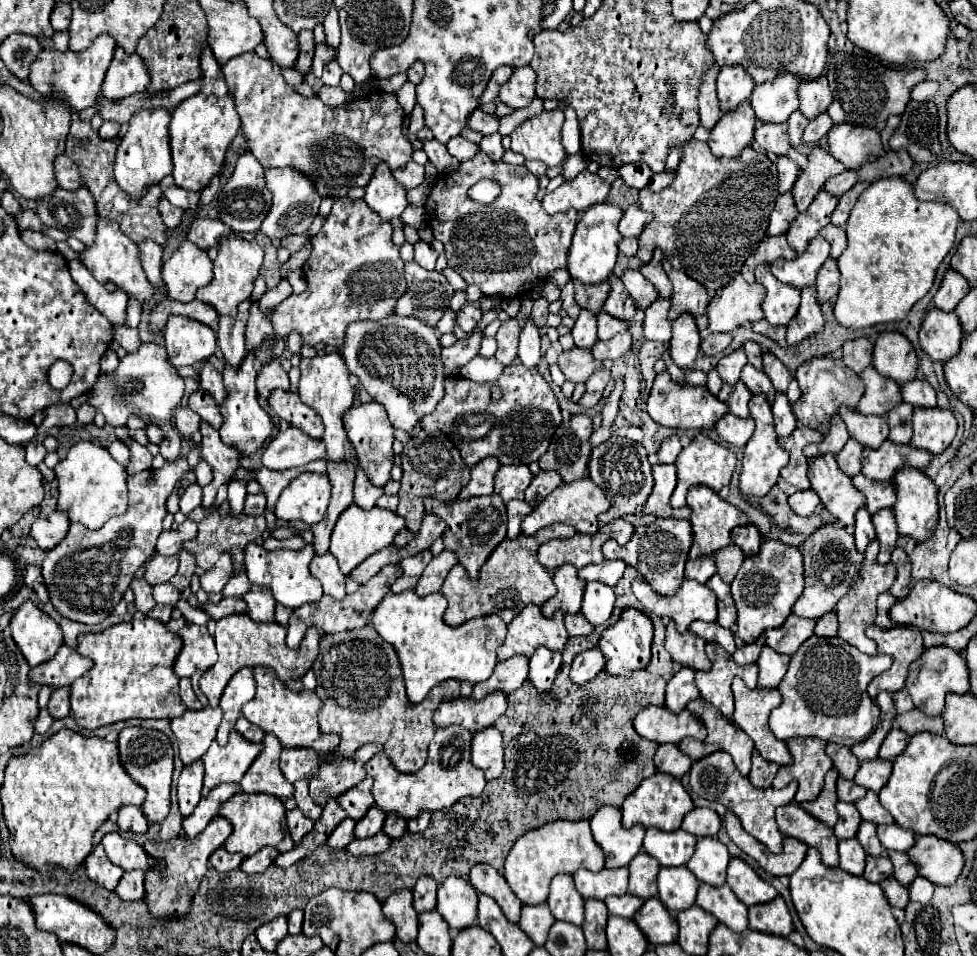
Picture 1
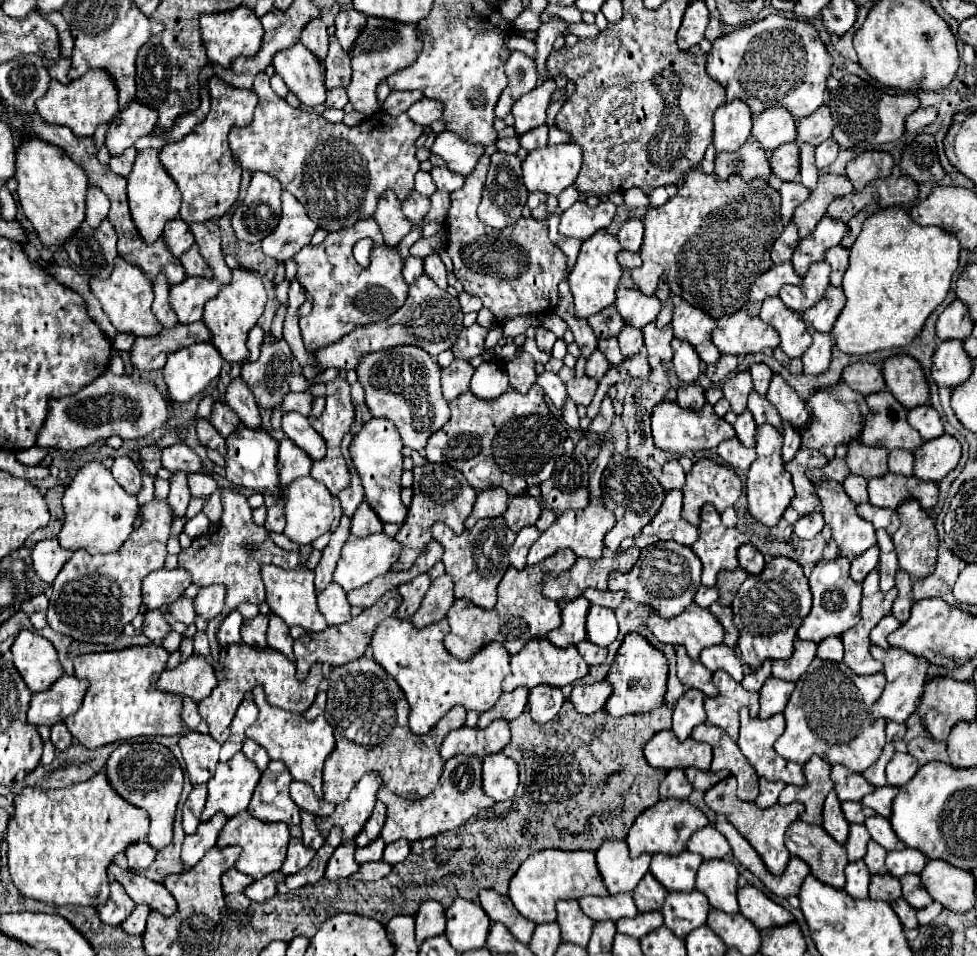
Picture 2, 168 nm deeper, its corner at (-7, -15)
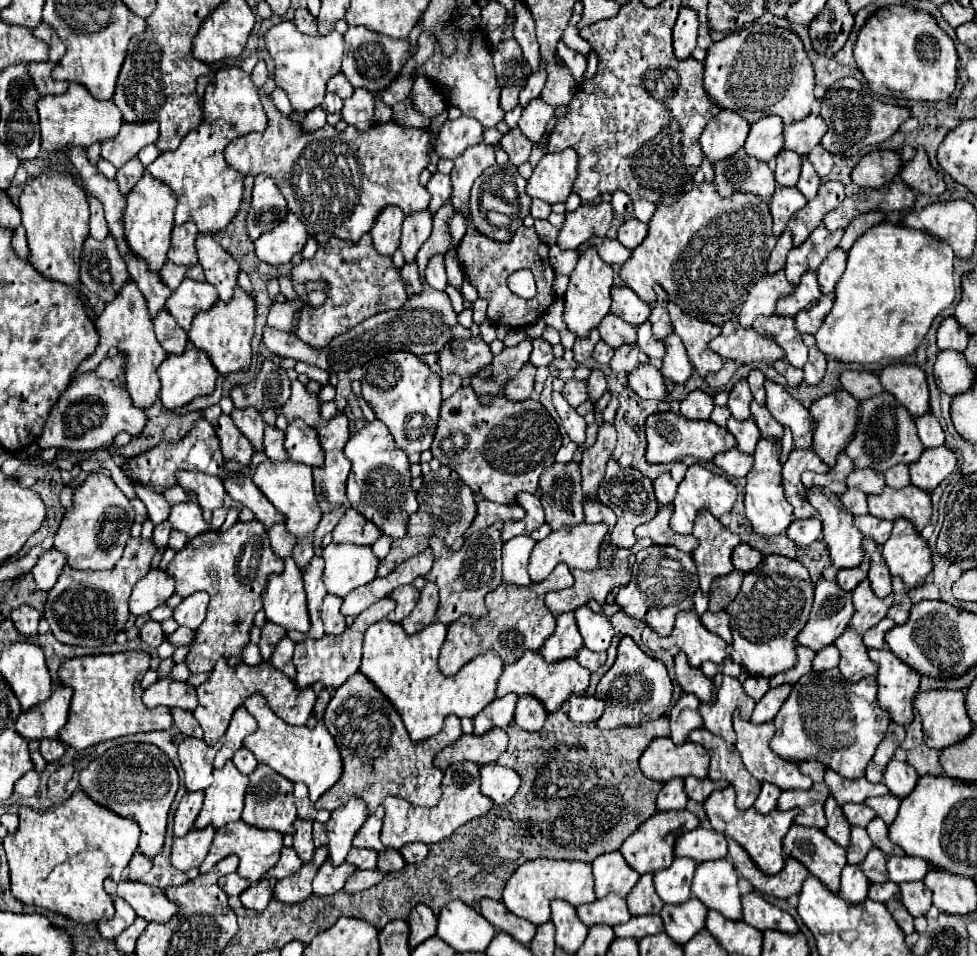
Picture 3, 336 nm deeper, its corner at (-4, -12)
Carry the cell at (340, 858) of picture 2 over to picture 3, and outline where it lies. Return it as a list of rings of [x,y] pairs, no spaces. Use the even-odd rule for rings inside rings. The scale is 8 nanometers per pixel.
[[[329,860],[319,868],[319,872],[313,878],[313,894],[315,896],[331,896],[335,892],[339,892],[345,884],[345,880],[355,872],[353,864],[341,864],[339,868],[333,868],[333,864],[329,864]]]

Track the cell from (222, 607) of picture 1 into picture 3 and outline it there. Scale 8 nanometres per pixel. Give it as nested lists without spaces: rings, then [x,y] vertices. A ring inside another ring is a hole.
[[[265,624],[263,630],[261,630],[261,642],[259,642],[259,650],[261,650],[261,656],[263,660],[267,662],[275,650],[275,646],[279,644],[281,638],[287,636],[287,630],[281,628],[281,626],[275,626],[275,624]]]

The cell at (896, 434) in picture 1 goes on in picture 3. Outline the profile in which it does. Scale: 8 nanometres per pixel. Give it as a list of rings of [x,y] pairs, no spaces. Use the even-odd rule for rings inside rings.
[[[897,464],[897,468],[891,468],[889,472],[885,472],[885,486],[891,488],[905,488],[911,484],[911,476],[909,476],[909,466],[905,464]]]

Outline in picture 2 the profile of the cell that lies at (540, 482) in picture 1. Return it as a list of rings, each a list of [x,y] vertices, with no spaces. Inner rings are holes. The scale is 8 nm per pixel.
[[[542,509],[540,517],[538,517],[538,521],[536,521],[536,527],[538,527],[540,531],[546,531],[546,529],[554,523],[554,519],[556,519],[556,511],[554,511],[554,509]]]

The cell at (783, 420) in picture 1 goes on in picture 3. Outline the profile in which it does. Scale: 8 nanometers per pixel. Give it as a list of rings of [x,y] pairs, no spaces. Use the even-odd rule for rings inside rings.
[[[785,428],[785,436],[783,436],[783,440],[781,440],[781,464],[787,462],[791,450],[793,450],[793,438],[791,438],[789,428]]]

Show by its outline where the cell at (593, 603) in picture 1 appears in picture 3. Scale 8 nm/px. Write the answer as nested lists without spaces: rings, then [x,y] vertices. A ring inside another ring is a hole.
[[[585,606],[575,612],[575,620],[583,636],[585,648],[589,648],[591,652],[607,652],[613,638],[613,626],[609,618],[595,614],[589,606]]]

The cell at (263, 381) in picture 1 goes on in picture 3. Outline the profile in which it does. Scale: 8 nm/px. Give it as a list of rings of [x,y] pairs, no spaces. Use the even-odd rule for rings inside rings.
[[[295,380],[291,384],[291,390],[293,390],[291,398],[285,402],[285,406],[277,414],[277,426],[281,430],[285,430],[289,426],[289,422],[301,418],[309,426],[317,428],[319,422],[321,422],[321,414],[319,414],[321,402],[319,402],[319,398],[315,394],[309,394],[299,380]]]

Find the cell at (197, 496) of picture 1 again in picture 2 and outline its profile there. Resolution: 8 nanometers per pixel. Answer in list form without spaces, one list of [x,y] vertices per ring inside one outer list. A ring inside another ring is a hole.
[[[220,491],[210,495],[210,499],[208,499],[208,503],[204,505],[202,511],[208,515],[210,521],[218,521],[220,519]]]

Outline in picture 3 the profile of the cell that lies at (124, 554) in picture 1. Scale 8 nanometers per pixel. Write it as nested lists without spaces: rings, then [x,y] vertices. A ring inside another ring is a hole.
[[[131,538],[125,546],[123,558],[117,562],[117,568],[105,572],[73,572],[65,566],[65,572],[57,580],[55,588],[49,592],[45,602],[43,618],[49,622],[55,638],[69,646],[103,646],[113,644],[115,634],[125,628],[129,618],[129,596],[133,586],[149,572],[151,558],[155,556],[151,540]]]

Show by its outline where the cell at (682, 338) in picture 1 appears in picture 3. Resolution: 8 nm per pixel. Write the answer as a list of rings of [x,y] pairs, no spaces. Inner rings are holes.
[[[669,334],[665,340],[665,358],[661,366],[661,376],[669,378],[673,384],[685,384],[691,376],[691,364],[677,334]]]

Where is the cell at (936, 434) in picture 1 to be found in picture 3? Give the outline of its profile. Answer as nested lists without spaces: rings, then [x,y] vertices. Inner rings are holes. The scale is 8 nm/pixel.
[[[929,448],[921,454],[921,458],[917,462],[913,462],[911,468],[911,484],[931,492],[933,488],[937,488],[957,466],[957,458],[955,454],[947,448]]]

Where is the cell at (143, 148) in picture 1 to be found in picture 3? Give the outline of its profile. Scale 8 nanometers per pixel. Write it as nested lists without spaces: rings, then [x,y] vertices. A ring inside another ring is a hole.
[[[147,172],[139,180],[139,184],[133,188],[131,194],[127,194],[127,204],[123,212],[123,232],[129,250],[145,260],[149,272],[159,272],[167,262],[167,250],[171,246],[171,230],[173,230],[173,212],[175,212],[177,198],[173,196],[173,190],[163,184],[161,180],[153,180]]]

